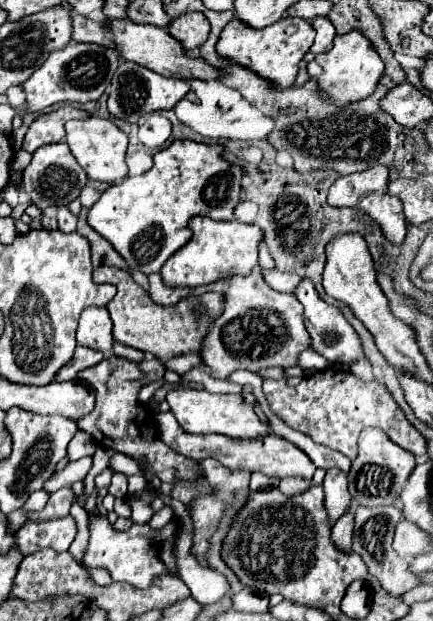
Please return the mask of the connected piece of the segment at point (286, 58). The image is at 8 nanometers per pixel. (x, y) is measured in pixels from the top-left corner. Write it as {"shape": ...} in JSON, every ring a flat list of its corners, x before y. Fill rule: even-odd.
{"shape":[[233,18,221,32,221,38,217,42,217,52,225,58,231,58,255,70,263,78,275,80,279,88,287,88,295,82,299,72,299,62,303,60,305,52,311,48,313,40,315,40,315,28,311,26,311,22,303,18,281,18,279,22,265,26,263,30,255,30,245,22]]}

